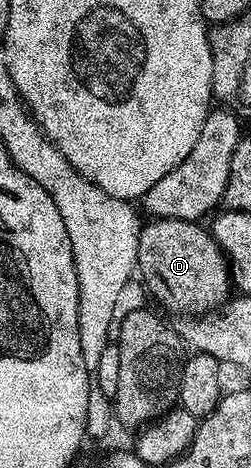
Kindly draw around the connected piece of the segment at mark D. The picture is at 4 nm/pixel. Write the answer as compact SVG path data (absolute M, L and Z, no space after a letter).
M151 219L139 230L139 264L141 280L150 296L155 297L175 315L198 315L218 310L228 300L227 288L233 282L229 272L229 262L214 237L199 221L181 219Z

